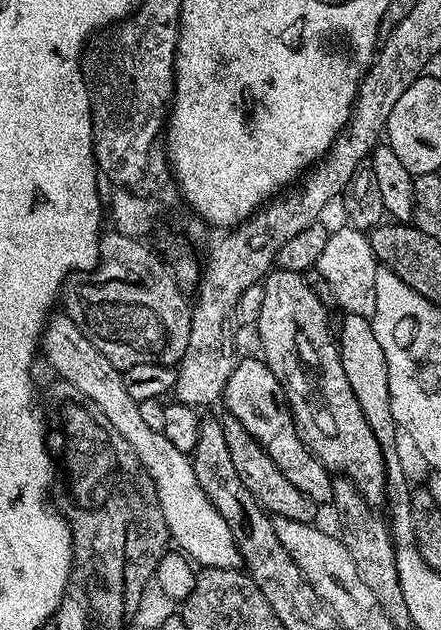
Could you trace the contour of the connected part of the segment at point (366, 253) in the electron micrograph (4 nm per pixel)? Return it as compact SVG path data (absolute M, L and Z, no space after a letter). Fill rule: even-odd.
M342 225L339 231L331 230L327 244L316 264L316 270L328 281L332 297L336 297L338 307L345 314L373 316L376 309L376 273L380 264L374 256L367 232L357 231L355 227Z

